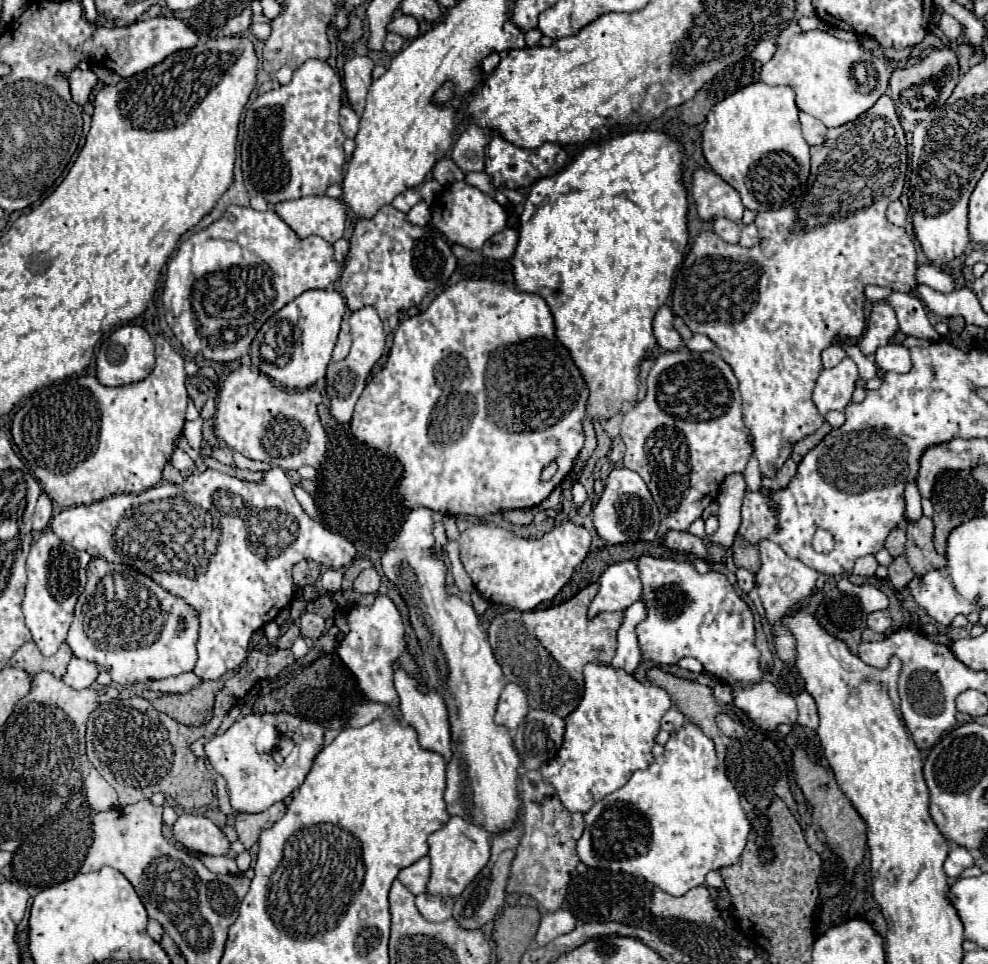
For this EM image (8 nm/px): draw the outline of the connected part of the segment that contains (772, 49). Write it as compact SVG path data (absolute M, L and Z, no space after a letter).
M768 39L768 41L760 41L756 49L750 53L750 57L760 63L768 63L774 53L776 53L776 39Z

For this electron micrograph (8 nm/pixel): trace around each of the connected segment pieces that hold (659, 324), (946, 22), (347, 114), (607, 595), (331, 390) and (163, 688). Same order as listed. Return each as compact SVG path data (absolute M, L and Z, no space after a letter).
M662 305L654 317L654 335L656 335L658 345L664 351L676 351L682 345L680 335L672 327L672 319L674 319L674 315L668 305Z
M946 13L942 15L938 27L942 29L942 33L944 33L950 41L954 41L954 39L958 39L958 37L962 35L962 25L960 25L954 17L950 17L950 15L946 15Z
M344 105L340 109L340 127L342 127L344 135L350 137L350 139L354 139L356 131L358 131L358 123L360 123L360 117L348 105Z
M636 561L610 565L600 577L600 589L588 607L588 619L604 611L624 611L642 595Z
M362 307L362 309L358 309L350 315L350 333L352 333L354 341L352 341L348 357L338 361L338 363L332 363L330 369L328 369L328 375L326 375L326 391L328 391L328 397L330 397L330 413L340 423L348 423L352 419L354 405L364 391L366 379L368 379L374 363L382 357L384 341L386 341L382 321L380 321L376 309L370 309L370 307Z
M182 673L182 675L176 675L176 677L148 681L148 689L160 691L160 693L186 693L198 683L200 683L200 679L194 673Z

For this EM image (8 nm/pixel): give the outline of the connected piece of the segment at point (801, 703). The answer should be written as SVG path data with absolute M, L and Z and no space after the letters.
M802 693L796 703L798 703L798 719L796 719L796 723L804 725L804 727L810 727L810 729L816 729L818 727L818 713L816 713L814 699L808 693Z

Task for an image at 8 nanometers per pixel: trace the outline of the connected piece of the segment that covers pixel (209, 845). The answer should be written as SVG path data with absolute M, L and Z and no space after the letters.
M182 813L174 823L174 837L192 851L206 855L226 855L230 851L230 843L226 835L202 815Z

